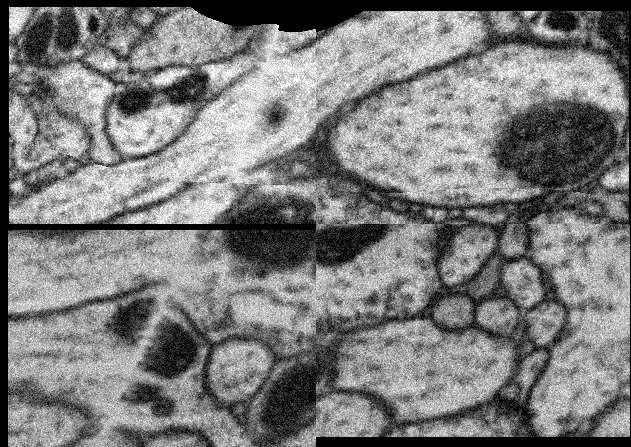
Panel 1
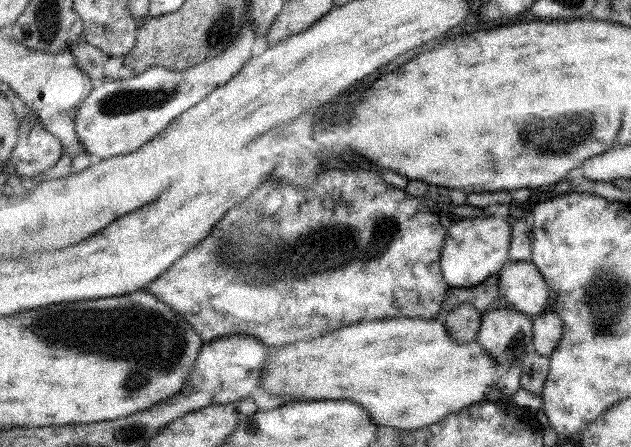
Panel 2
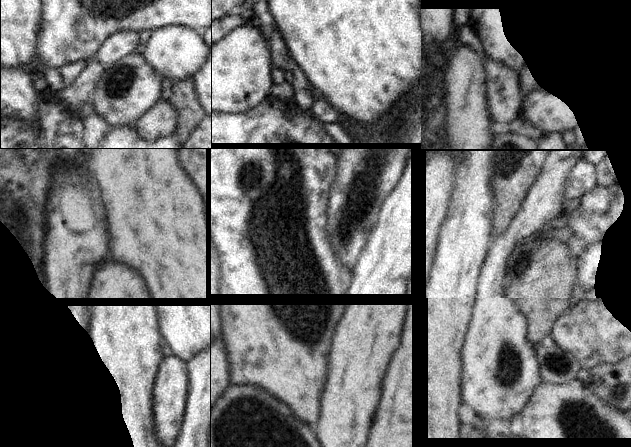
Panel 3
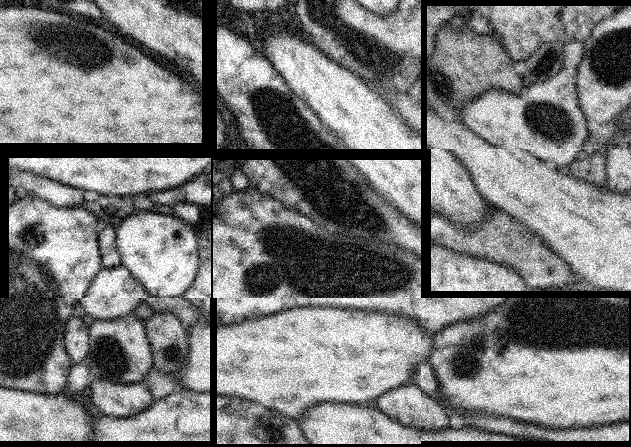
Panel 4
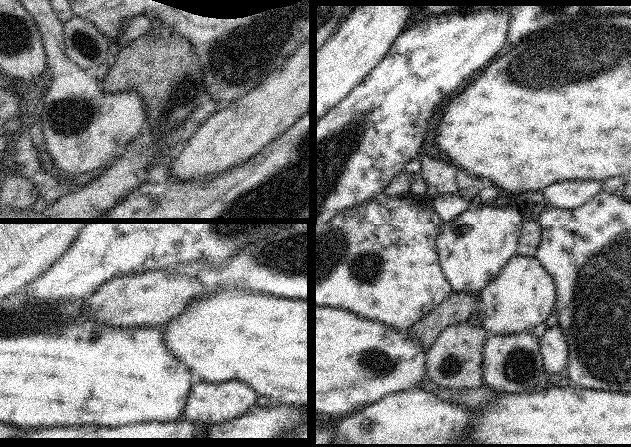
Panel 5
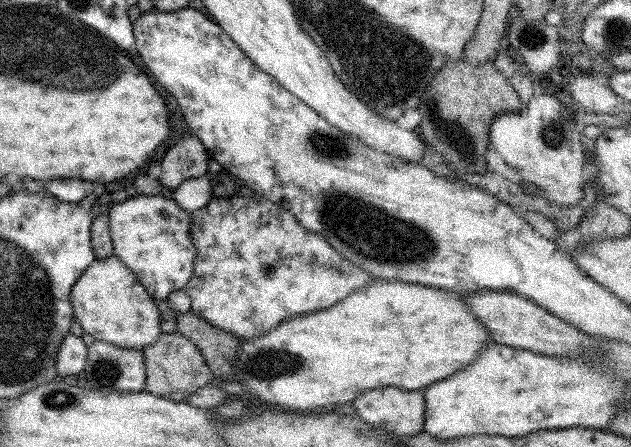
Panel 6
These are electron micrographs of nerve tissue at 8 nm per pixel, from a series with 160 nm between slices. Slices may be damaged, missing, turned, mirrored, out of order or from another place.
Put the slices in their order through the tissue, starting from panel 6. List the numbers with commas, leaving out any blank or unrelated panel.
6, 5, 4, 3, 2, 1

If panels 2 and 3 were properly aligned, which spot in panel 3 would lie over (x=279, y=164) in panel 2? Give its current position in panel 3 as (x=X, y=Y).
(x=371, y=224)

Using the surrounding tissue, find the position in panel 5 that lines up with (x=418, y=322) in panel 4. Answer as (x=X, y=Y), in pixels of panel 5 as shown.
(x=210, y=316)

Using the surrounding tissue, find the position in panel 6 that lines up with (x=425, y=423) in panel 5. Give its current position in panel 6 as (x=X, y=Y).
(x=204, y=427)

